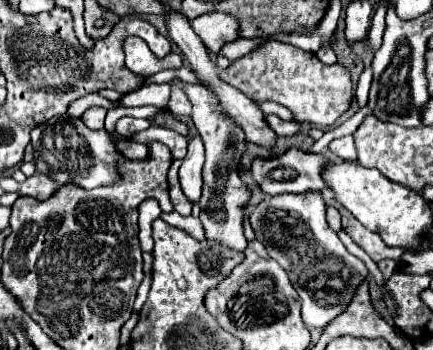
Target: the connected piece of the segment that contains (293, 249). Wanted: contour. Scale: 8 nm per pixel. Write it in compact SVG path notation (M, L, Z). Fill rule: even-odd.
M320 193L276 195L264 199L252 213L250 225L256 239L266 245L268 255L290 273L292 285L302 299L302 319L312 327L326 327L346 311L360 283L368 277L368 267L350 255L326 223L326 205Z

